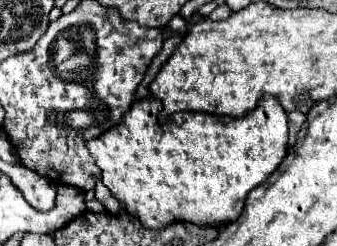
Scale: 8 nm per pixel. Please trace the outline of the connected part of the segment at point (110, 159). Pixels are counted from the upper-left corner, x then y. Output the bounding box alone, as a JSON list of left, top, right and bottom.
[87,96,287,229]

